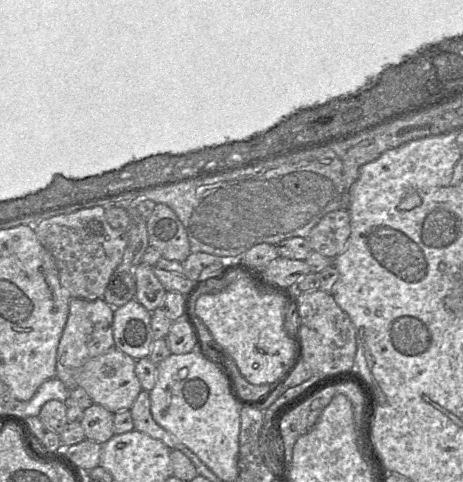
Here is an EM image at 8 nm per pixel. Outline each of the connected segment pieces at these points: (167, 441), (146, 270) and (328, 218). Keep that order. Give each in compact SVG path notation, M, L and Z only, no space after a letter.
M142 389L132 405L130 412L134 423L134 430L162 441L170 449L176 449L176 444L179 442L177 438L158 425L152 417L150 394L148 391Z
M140 263L135 268L135 299L150 313L159 308L167 291L156 277L153 267Z
M336 210L325 215L307 237L312 251L335 258L347 246L351 234L350 214Z

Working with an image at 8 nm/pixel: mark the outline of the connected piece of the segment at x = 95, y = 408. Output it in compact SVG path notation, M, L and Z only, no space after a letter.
M93 403L92 406L85 409L80 423L86 439L104 444L112 438L115 435L113 417L113 413L99 404Z

